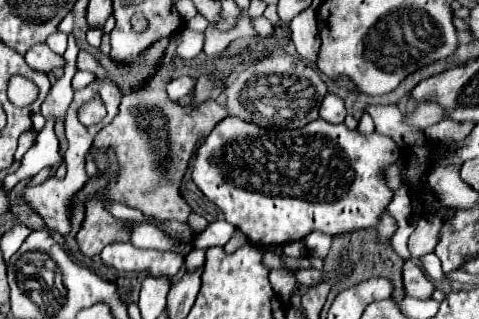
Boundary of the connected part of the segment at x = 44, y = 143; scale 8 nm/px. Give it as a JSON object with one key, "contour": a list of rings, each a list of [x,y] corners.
{"contour":[[[52,117],[46,119],[46,125],[38,133],[34,147],[30,147],[30,151],[24,155],[22,167],[18,167],[18,171],[16,171],[22,175],[22,179],[34,177],[44,167],[56,169],[56,165],[60,165],[62,157],[58,153],[58,137],[54,133],[54,123],[56,121]]]}

